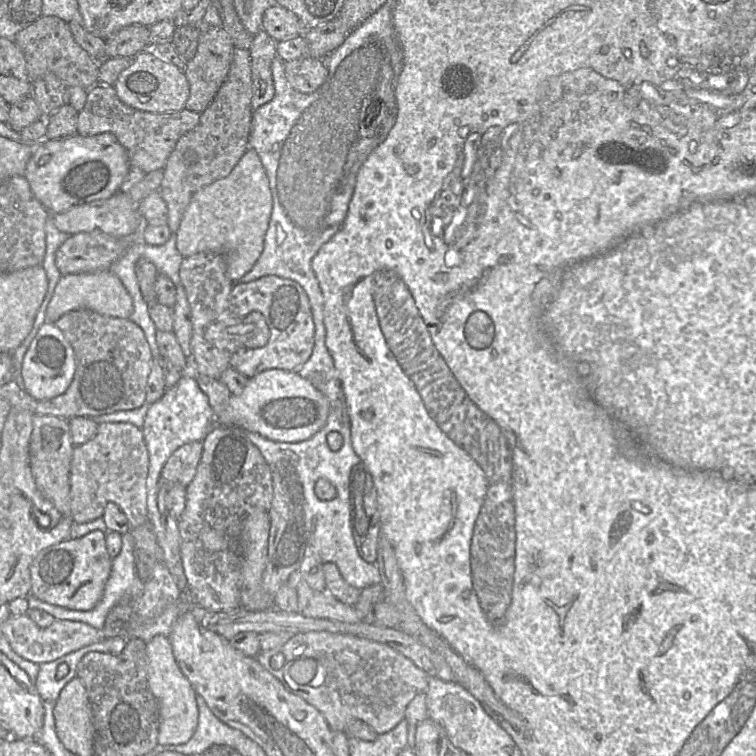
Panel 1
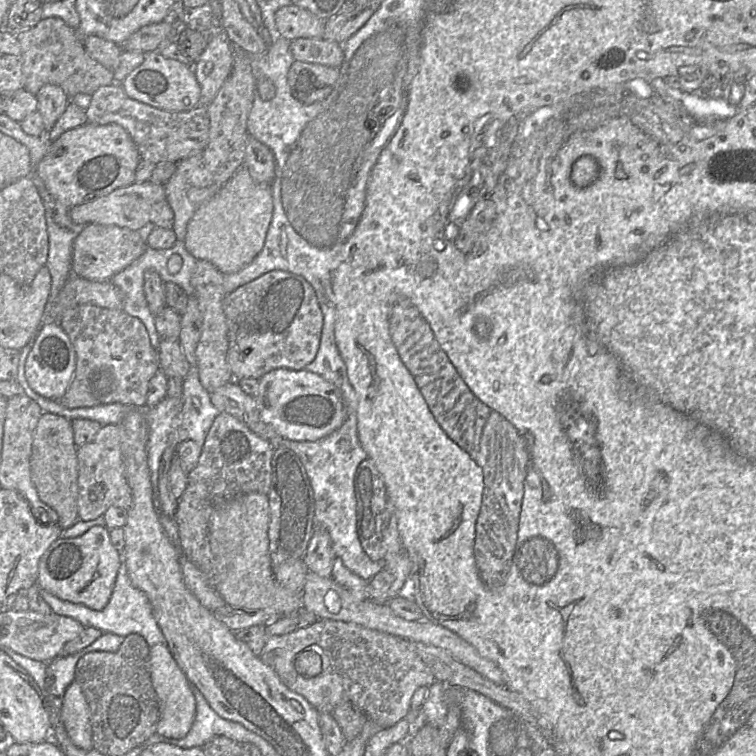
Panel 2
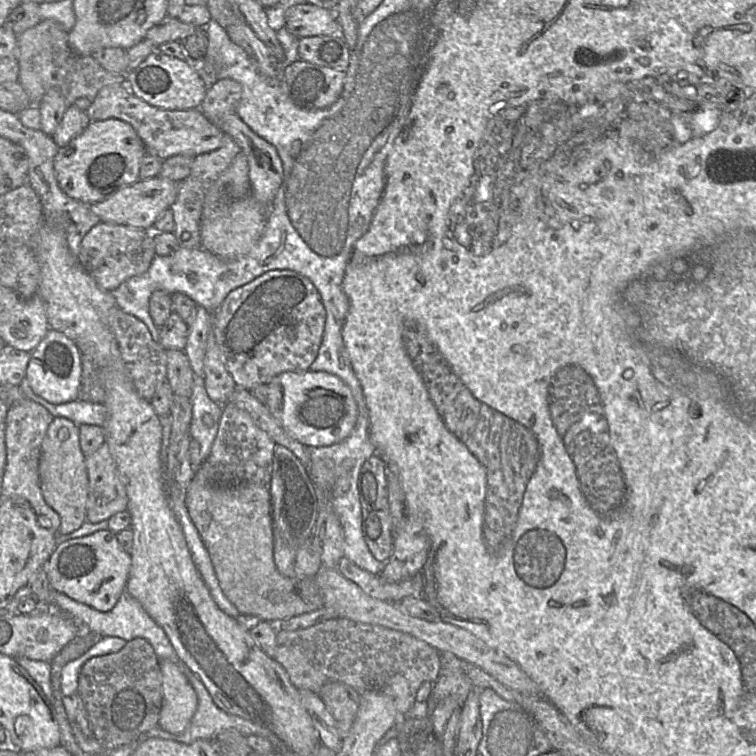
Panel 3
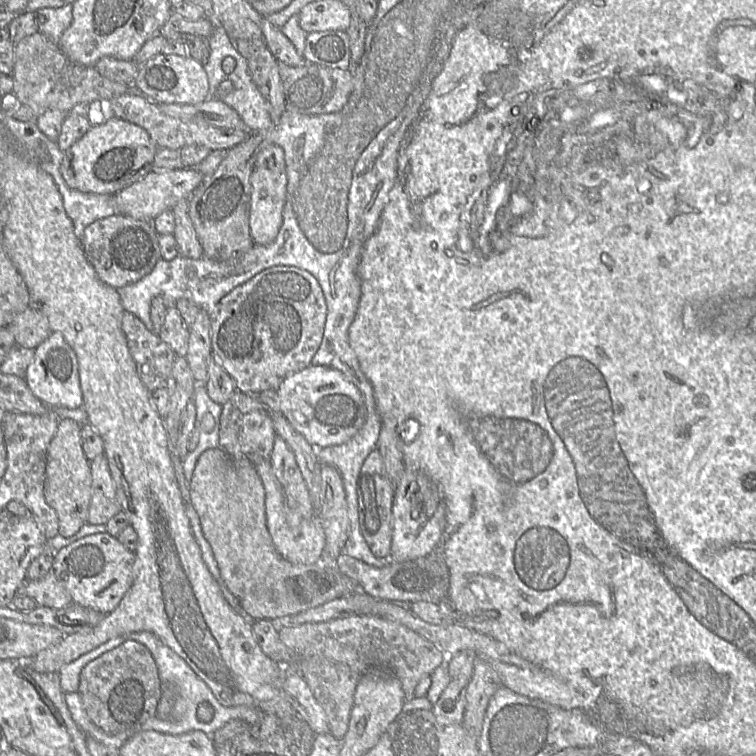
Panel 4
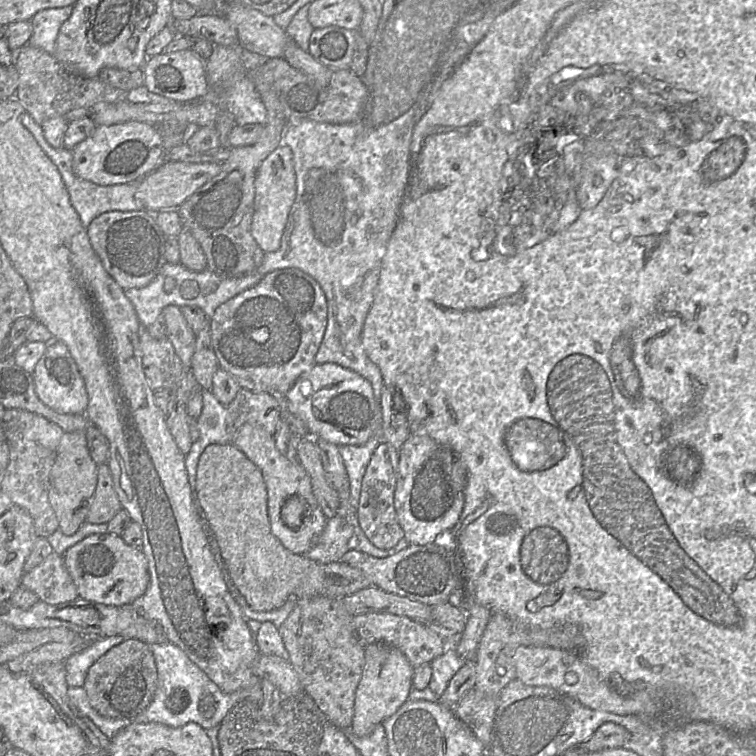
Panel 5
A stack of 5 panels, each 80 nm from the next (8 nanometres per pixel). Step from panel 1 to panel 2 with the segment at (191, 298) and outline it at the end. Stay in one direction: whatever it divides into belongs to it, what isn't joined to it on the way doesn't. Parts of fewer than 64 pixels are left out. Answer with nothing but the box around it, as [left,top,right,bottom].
[190,260,234,393]

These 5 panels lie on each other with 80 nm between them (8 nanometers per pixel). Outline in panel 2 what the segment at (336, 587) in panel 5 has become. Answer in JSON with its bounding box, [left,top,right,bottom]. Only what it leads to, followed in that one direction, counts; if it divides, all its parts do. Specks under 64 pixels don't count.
[209,493,303,617]

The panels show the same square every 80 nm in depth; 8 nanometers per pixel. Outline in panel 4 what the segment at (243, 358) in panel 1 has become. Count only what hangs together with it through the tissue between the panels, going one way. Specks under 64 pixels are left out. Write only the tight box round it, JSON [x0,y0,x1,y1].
[210,266,326,397]

